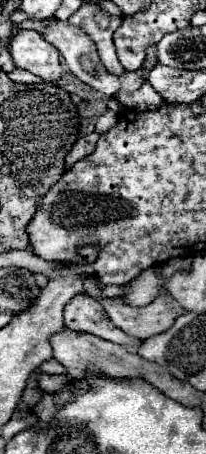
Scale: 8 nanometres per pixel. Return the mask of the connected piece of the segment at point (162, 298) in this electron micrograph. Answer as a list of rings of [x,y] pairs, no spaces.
[[[86,279],[84,285],[90,297],[102,303],[108,317],[114,321],[114,325],[120,327],[124,333],[130,333],[130,337],[136,337],[140,341],[170,329],[174,319],[184,313],[184,307],[178,305],[178,301],[174,301],[166,293],[158,295],[156,301],[146,307],[130,307],[120,297],[104,299],[102,289],[94,279]]]

